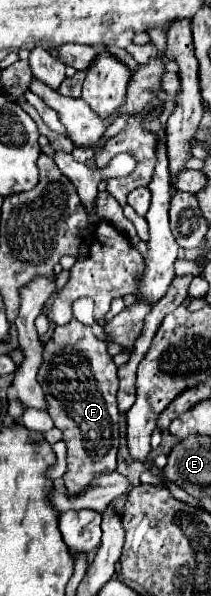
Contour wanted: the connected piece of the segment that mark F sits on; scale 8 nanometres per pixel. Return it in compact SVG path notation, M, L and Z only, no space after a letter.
M71 319L67 325L57 325L53 337L43 347L43 363L37 373L37 381L43 387L47 399L47 411L55 421L55 427L63 431L63 441L67 445L67 473L63 475L65 487L71 495L81 493L93 477L101 473L115 471L117 449L119 449L119 409L117 409L117 367L107 353L107 343L93 335L89 325Z

